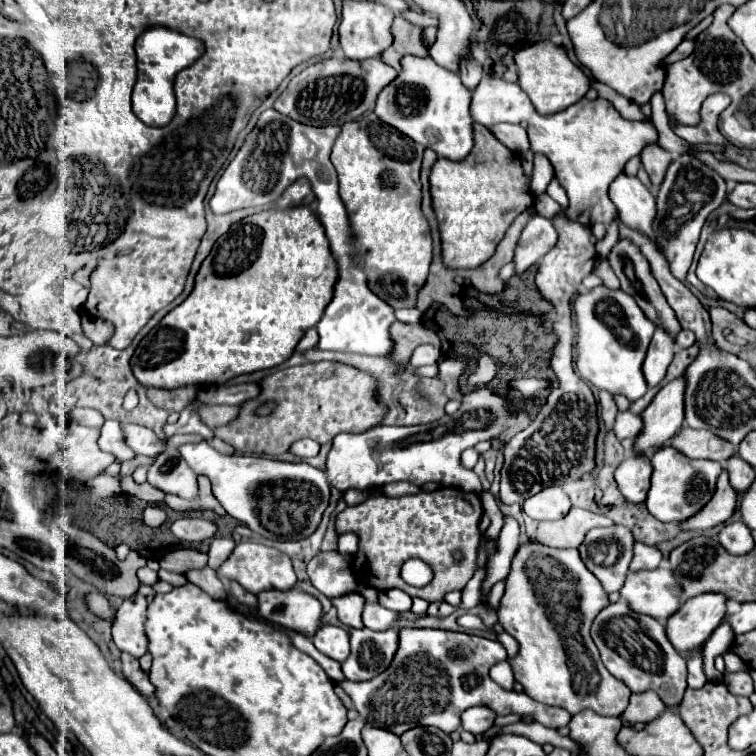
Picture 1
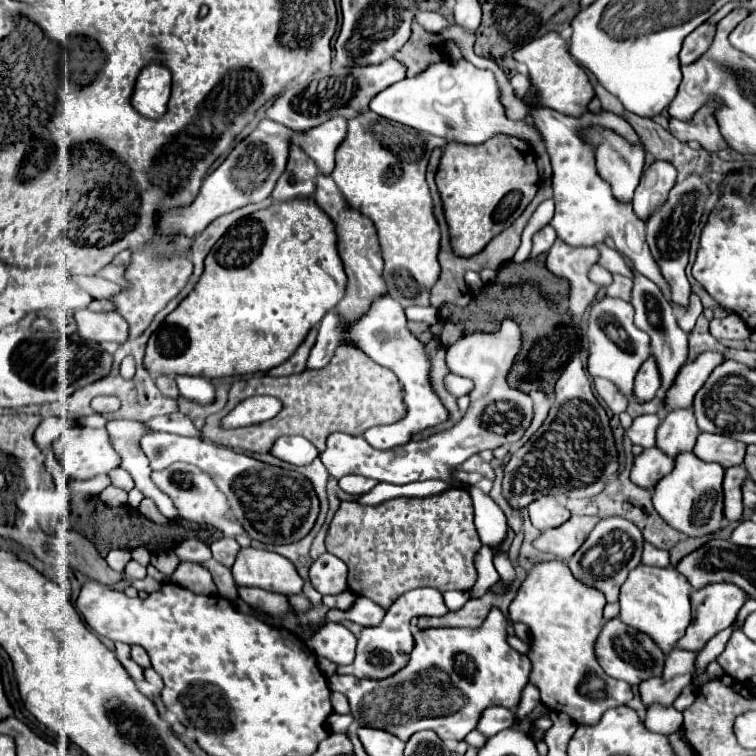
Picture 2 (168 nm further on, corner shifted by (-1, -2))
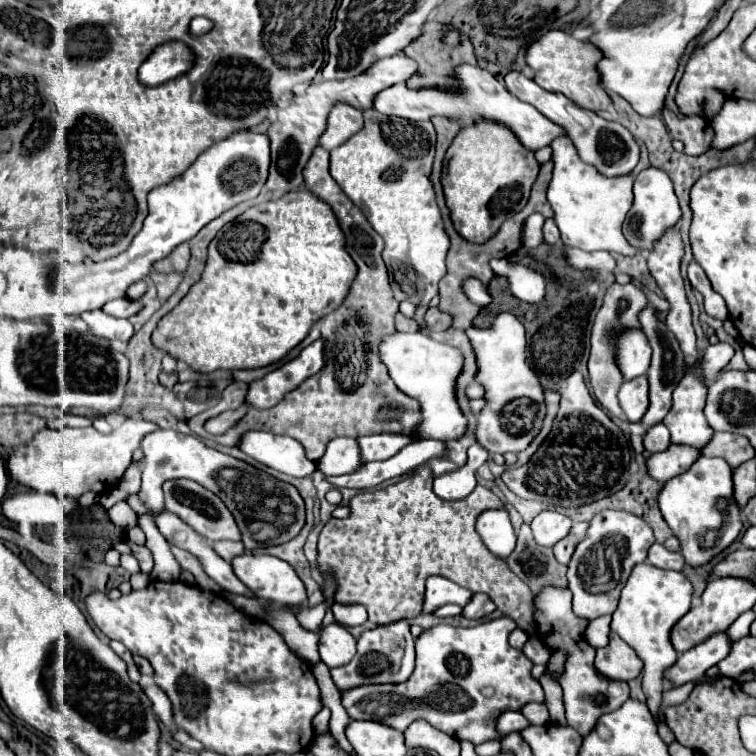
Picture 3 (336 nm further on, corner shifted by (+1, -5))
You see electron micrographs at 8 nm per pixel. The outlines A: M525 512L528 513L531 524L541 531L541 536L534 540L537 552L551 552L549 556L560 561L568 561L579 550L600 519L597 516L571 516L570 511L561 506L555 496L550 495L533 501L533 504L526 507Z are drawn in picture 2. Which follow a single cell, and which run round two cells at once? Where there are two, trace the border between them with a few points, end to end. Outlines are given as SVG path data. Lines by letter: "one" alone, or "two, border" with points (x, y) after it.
A: two, border (571, 516), (556, 527), (546, 529), (541, 533)

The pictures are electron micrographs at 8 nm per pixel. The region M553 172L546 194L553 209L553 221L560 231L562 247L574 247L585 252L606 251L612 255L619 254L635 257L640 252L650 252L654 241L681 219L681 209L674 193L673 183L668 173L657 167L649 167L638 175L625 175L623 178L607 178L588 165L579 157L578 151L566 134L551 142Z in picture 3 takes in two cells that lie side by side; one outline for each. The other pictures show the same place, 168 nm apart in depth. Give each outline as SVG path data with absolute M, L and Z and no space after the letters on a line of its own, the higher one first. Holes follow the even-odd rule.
M566 134L551 142L553 172L546 194L553 209L553 221L560 231L562 247L574 247L585 252L606 251L635 257L640 249L633 247L623 236L623 222L632 207L634 175L607 178L579 157L578 151Z
M649 167L635 176L632 188L634 201L625 221L623 222L623 236L640 252L650 252L654 241L681 219L681 209L678 198L674 193L673 183L668 173L657 167Z

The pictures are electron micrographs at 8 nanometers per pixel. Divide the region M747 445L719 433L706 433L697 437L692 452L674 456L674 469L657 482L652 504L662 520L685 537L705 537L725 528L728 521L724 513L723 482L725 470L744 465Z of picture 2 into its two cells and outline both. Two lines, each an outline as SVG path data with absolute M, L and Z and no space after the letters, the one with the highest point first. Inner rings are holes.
M706 433L697 437L693 454L705 462L716 462L723 468L744 465L747 445L719 433Z
M693 452L674 456L674 469L657 482L652 504L662 520L685 537L705 537L725 528L723 482L726 468L716 462L705 462Z

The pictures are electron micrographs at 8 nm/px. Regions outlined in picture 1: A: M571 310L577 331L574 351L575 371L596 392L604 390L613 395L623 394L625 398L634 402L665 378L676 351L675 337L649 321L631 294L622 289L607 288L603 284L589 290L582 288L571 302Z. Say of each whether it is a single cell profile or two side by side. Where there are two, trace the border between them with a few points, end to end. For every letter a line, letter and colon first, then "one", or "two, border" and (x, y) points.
A: two, border (657, 326), (652, 332), (641, 366), (645, 382), (649, 387)

